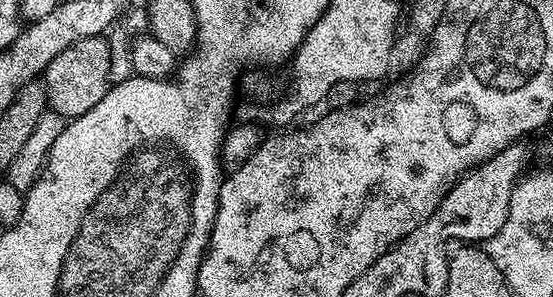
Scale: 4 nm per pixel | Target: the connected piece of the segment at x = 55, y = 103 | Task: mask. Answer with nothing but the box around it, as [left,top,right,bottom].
[44,35,110,121]

